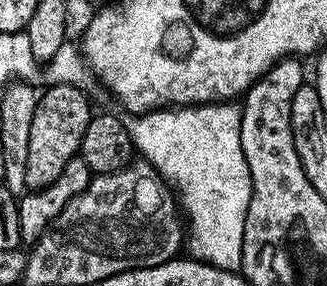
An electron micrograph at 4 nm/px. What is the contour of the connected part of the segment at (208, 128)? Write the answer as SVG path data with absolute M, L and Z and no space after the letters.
M209 103L154 109L127 122L126 128L135 152L168 182L174 190L179 208L186 218L186 253L194 261L205 261L219 269L240 269L242 235L246 231L246 215L250 207L252 180L240 138L240 110L236 103Z

